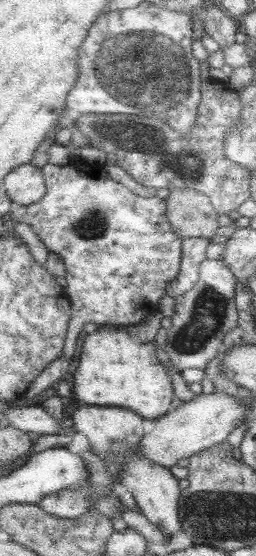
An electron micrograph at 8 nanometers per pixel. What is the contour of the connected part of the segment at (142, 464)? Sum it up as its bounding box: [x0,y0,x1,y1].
[71,406,183,540]

